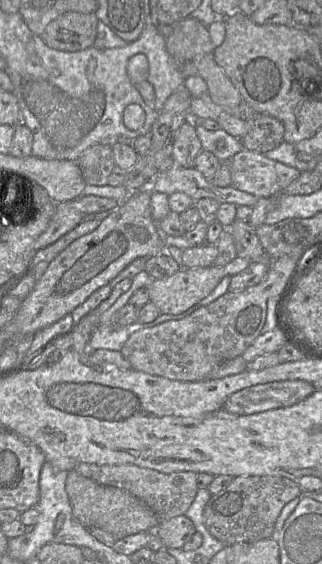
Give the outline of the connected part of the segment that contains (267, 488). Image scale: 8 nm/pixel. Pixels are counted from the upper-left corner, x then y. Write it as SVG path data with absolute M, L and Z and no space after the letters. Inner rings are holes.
M238 476L222 491L211 495L203 512L204 525L209 533L230 546L271 538L282 508L301 495L299 486L281 476Z

